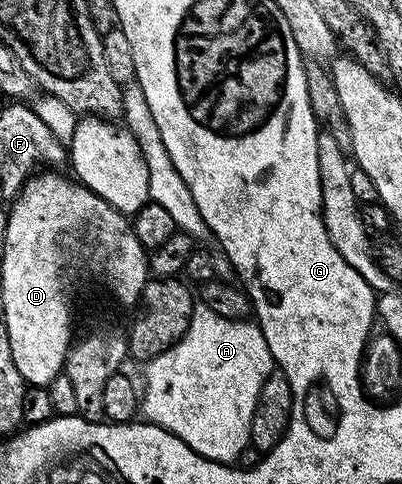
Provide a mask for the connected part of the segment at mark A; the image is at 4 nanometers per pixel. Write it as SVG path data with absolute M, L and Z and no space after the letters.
M201 304L195 305L194 315L192 316L192 324L188 324L188 332L178 343L172 348L168 348L168 352L164 352L160 356L156 356L152 361L145 363L146 370L146 386L140 390L140 410L144 415L145 421L155 422L160 428L164 428L168 432L172 432L176 436L180 436L180 440L184 440L184 444L188 444L188 448L192 448L200 456L204 456L213 462L225 462L234 464L242 457L242 453L250 446L250 425L252 424L252 412L256 412L256 400L260 396L260 388L264 388L264 380L268 380L270 371L275 369L276 363L272 352L268 348L268 340L264 340L264 332L257 324L250 320L239 320L233 322L227 318L216 316L216 312L212 312L212 308Z

